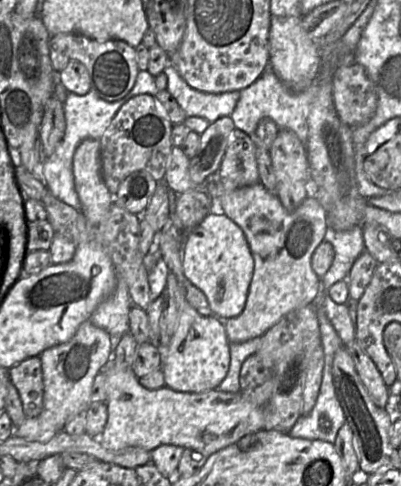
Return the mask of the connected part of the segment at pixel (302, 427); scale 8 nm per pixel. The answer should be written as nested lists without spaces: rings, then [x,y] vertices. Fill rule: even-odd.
[[[324,364],[322,382],[319,394],[312,411],[307,415],[301,415],[289,431],[289,436],[307,440],[321,440],[333,444],[337,433],[346,422],[343,409],[337,398],[333,383],[332,366]]]

